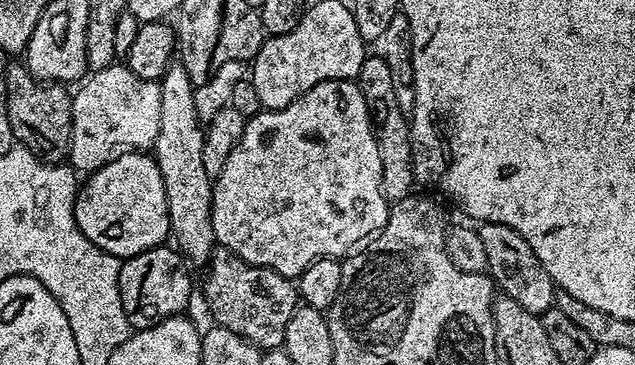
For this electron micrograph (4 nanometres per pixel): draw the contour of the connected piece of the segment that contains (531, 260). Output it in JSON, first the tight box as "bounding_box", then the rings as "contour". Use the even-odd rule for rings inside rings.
{"bounding_box":[478,223,557,314],"contour":[[[481,223],[478,231],[482,238],[482,246],[486,250],[487,275],[492,277],[495,287],[501,293],[514,298],[514,302],[518,302],[518,306],[526,306],[526,310],[537,314],[547,311],[557,303],[556,283],[550,278],[546,266],[542,266],[538,254],[534,254],[534,250],[530,250],[530,246],[526,242],[526,238],[522,238],[522,234],[510,230],[510,226],[501,224]]]}

